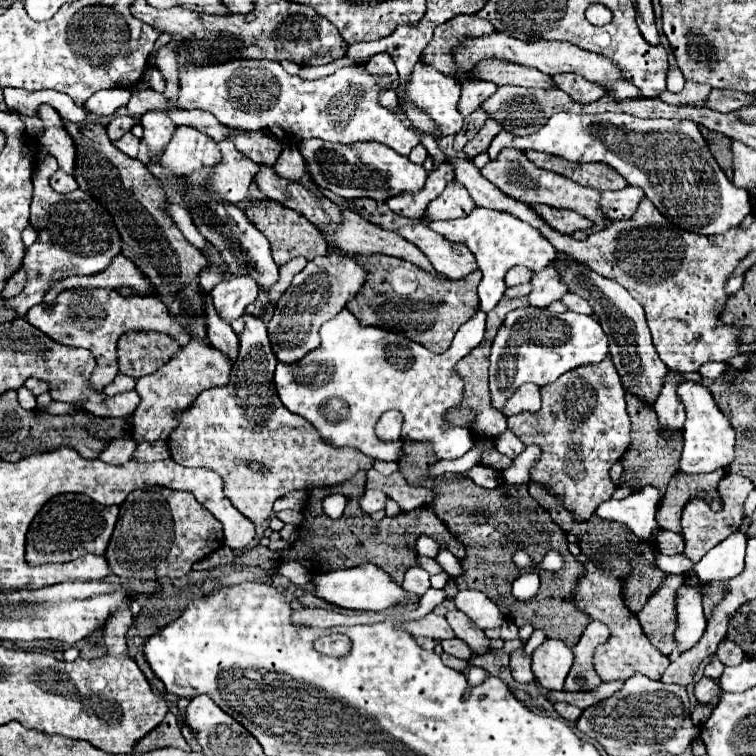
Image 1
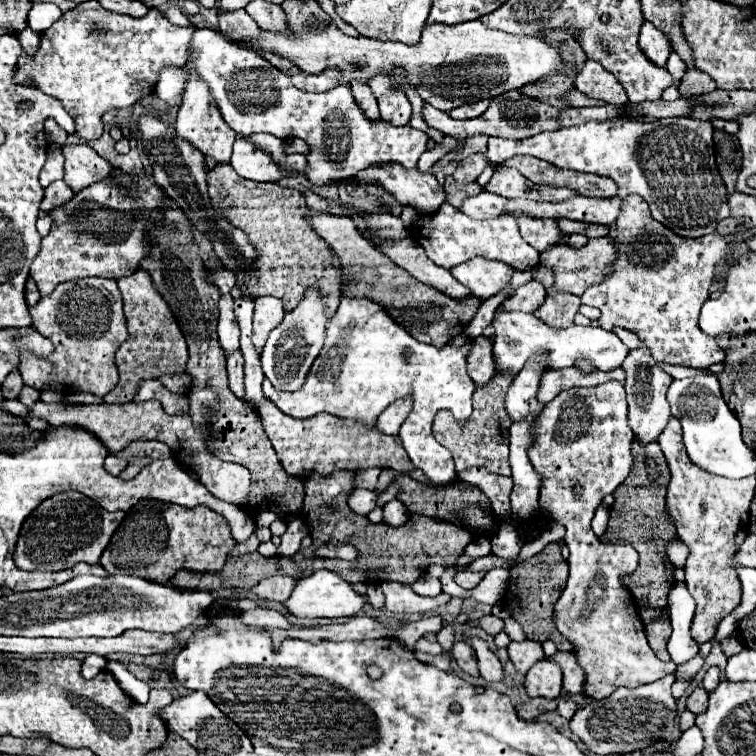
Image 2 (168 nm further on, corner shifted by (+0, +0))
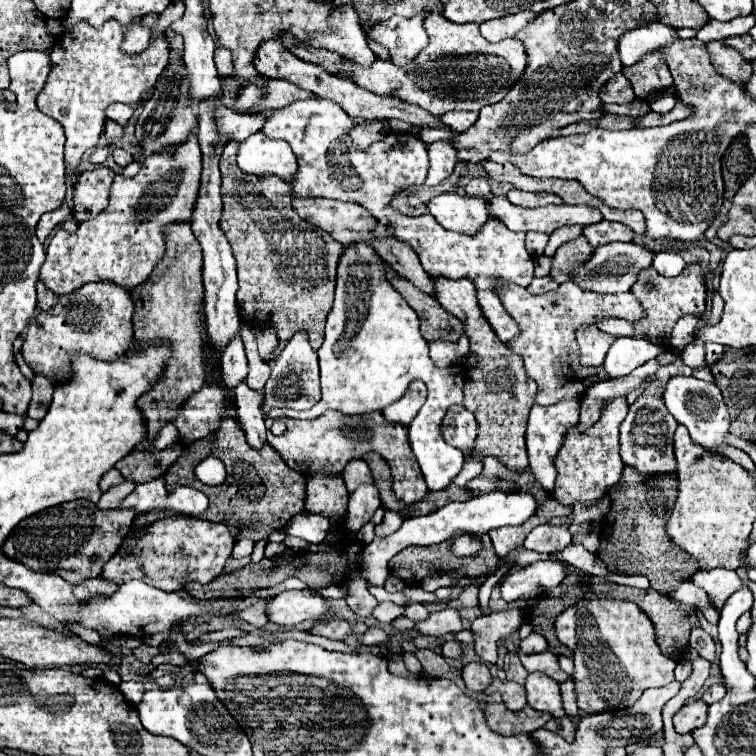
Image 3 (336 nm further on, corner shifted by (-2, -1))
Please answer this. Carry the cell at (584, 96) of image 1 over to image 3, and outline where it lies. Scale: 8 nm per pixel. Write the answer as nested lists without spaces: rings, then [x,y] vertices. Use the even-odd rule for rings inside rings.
[[[618,73],[608,81],[608,85],[604,85],[604,89],[600,91],[600,99],[604,103],[630,103],[636,99],[636,95],[632,93],[630,81],[622,73]]]

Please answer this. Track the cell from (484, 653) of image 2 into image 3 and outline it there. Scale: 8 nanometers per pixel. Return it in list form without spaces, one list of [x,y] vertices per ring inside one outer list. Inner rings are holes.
[[[494,679],[492,681],[492,691],[500,691],[502,693],[502,699],[504,699],[504,705],[508,711],[520,711],[524,709],[526,705],[526,691],[522,685],[514,683],[514,681],[500,681],[500,679]]]

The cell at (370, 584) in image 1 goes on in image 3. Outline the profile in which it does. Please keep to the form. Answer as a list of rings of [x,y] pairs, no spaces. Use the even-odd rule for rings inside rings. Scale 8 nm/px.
[[[284,591],[268,603],[266,615],[270,623],[280,627],[294,627],[306,619],[324,619],[332,609],[326,605],[328,599],[314,591]]]

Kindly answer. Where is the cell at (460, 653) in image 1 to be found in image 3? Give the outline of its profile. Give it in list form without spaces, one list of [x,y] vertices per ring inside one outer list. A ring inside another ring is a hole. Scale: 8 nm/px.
[[[468,663],[462,667],[462,679],[470,691],[486,691],[492,683],[492,675],[484,663]]]

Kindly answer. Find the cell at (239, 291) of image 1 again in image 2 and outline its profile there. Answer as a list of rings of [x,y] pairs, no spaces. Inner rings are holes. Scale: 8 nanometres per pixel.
[[[230,294],[220,296],[220,316],[218,316],[218,336],[220,336],[220,344],[224,348],[224,352],[232,352],[234,348],[238,348],[238,322],[234,316],[234,298]]]

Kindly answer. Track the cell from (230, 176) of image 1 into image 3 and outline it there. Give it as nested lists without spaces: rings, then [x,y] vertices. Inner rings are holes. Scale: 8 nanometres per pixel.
[[[256,133],[240,143],[238,165],[244,173],[274,173],[284,181],[292,181],[298,169],[296,155],[290,145],[282,139],[270,139],[264,133]]]

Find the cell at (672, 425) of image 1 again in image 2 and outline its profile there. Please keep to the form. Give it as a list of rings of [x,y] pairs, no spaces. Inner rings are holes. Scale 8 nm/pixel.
[[[670,416],[664,432],[658,436],[658,444],[662,446],[672,472],[668,484],[668,512],[678,536],[690,548],[684,574],[686,586],[698,604],[692,620],[692,638],[698,644],[704,644],[714,638],[720,620],[740,604],[742,588],[738,576],[734,576],[734,570],[730,568],[730,556],[738,552],[748,534],[748,506],[754,496],[754,482],[750,480],[754,476],[730,480],[702,472],[702,468],[690,464],[682,444],[682,428],[674,416]]]

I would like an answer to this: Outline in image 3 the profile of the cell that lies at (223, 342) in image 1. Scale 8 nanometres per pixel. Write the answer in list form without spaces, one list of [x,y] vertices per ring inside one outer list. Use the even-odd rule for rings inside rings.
[[[244,381],[234,389],[234,399],[238,407],[238,419],[244,427],[246,441],[254,449],[262,449],[266,443],[266,427],[262,415],[262,391],[252,391]]]

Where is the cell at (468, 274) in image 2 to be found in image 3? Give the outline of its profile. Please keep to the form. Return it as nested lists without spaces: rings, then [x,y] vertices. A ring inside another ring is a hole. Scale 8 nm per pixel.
[[[572,281],[562,283],[556,291],[546,295],[530,295],[518,285],[500,285],[498,295],[506,311],[520,327],[520,337],[514,337],[506,345],[524,359],[526,373],[538,383],[534,403],[544,407],[556,405],[564,399],[582,399],[588,387],[598,381],[610,379],[604,367],[584,367],[580,363],[580,349],[576,343],[576,331],[580,327],[596,325],[604,317],[618,317],[630,323],[640,321],[644,317],[642,303],[636,301],[630,291],[616,295],[600,295],[584,291]]]

